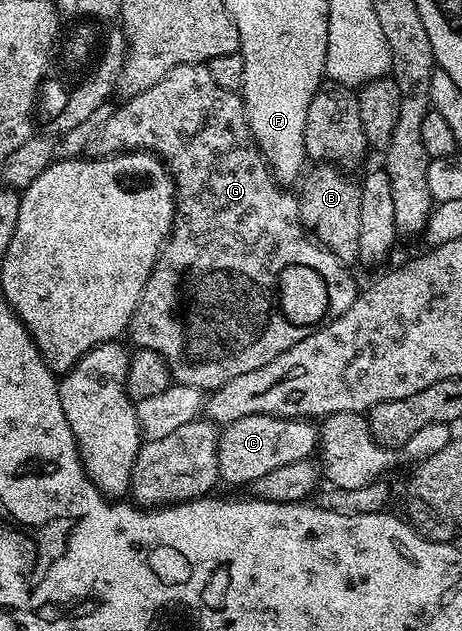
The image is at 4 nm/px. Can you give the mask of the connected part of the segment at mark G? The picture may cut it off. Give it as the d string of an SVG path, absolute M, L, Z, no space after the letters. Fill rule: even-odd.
M183 64L174 66L174 70L170 70L170 74L162 78L162 82L154 82L150 90L142 90L142 94L129 96L123 103L121 108L117 107L112 111L106 126L98 130L94 141L94 148L100 151L97 153L101 157L111 158L125 152L150 152L164 161L168 173L176 181L176 218L172 222L172 235L161 248L160 257L156 260L140 295L136 313L132 315L130 337L132 336L136 348L154 350L162 354L175 383L194 386L201 390L215 390L230 382L230 378L238 378L238 374L247 374L249 370L258 370L258 366L266 366L266 362L278 358L278 354L290 350L290 346L302 342L302 338L310 338L310 334L314 334L322 326L334 322L334 318L350 310L357 298L358 287L356 288L355 278L348 273L351 272L349 265L342 263L337 256L330 254L330 250L316 243L305 228L300 217L299 199L293 193L291 196L288 193L291 191L272 175L264 151L256 145L248 125L248 111L244 109L243 95L222 90L222 86L214 82L207 64ZM291 268L300 268L300 280L284 280Z

